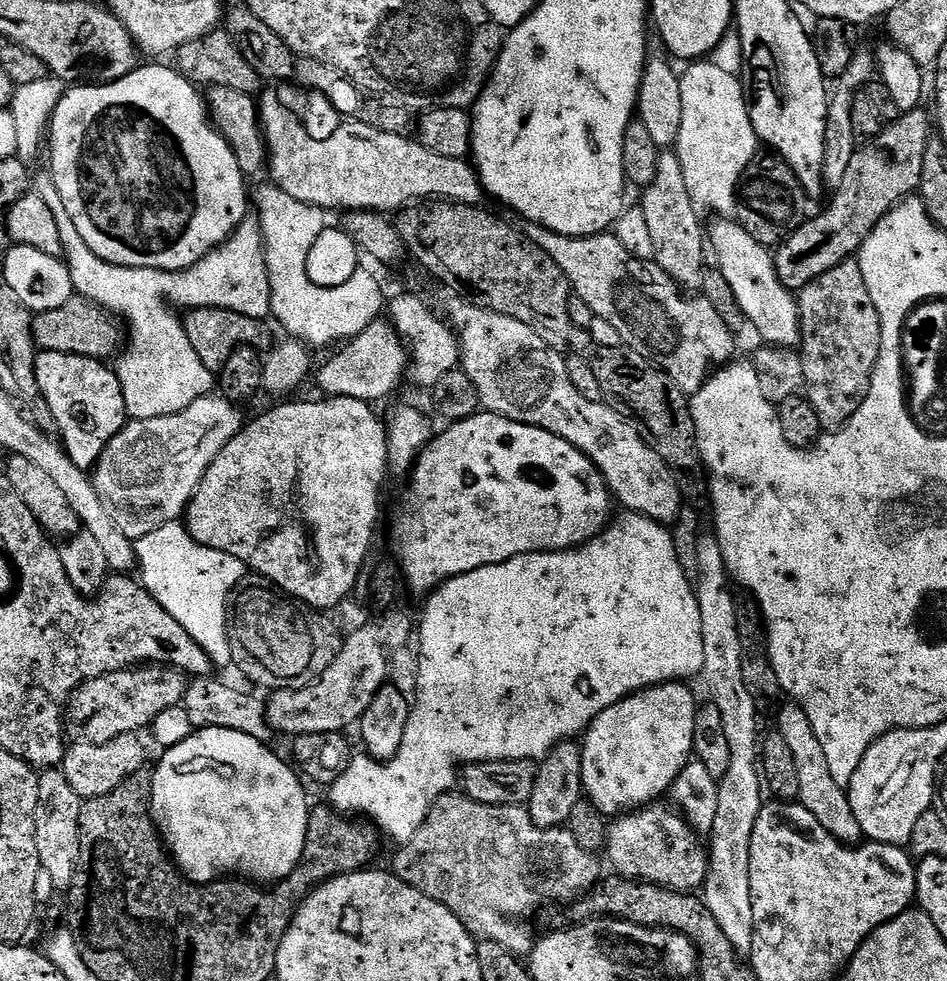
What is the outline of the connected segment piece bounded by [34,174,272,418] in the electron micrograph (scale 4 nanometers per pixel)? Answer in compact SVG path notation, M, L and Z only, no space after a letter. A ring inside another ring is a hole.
M37 175L34 180L34 192L50 206L55 221L58 222L58 234L62 236L64 247L63 261L68 265L68 273L72 279L73 289L85 300L92 300L99 308L105 308L113 317L119 318L132 331L132 341L127 341L126 350L119 353L114 364L118 382L124 386L124 401L131 415L136 418L149 416L169 416L186 410L198 398L209 395L214 388L214 373L202 366L202 358L194 354L194 346L190 346L190 338L184 332L184 325L179 315L172 313L168 304L177 304L180 310L194 308L229 308L235 312L245 312L250 318L264 320L272 311L270 298L270 278L264 253L264 235L260 229L260 218L255 214L245 216L244 221L232 231L232 236L216 251L202 258L192 268L182 272L163 272L153 268L127 268L117 264L107 264L98 258L82 242L82 234L78 234L78 226L70 222L70 214L66 214L66 206L62 206L62 198L58 194L56 184L51 175Z

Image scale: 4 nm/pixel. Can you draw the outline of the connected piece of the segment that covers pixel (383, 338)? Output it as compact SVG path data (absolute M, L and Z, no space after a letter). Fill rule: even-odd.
M376 318L365 323L364 328L351 341L345 343L324 365L315 373L316 380L325 397L345 396L358 398L369 402L384 400L400 384L400 379L406 376L410 368L410 357L395 328L387 319Z

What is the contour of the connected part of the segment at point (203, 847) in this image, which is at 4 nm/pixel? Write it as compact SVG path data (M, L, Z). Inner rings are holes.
M202 728L163 753L152 776L151 819L176 867L193 884L214 884L235 874L268 886L286 879L298 866L306 846L310 803L293 765L283 764L268 747L236 728Z

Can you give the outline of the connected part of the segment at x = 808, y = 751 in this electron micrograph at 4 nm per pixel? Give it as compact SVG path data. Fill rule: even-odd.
M795 702L785 703L779 712L778 731L782 738L786 738L786 746L790 746L790 754L794 754L794 766L798 766L798 803L806 806L806 810L810 810L810 814L814 814L814 818L826 826L835 840L859 841L862 833L858 818L854 818L846 789L838 786L838 782L834 782L834 777L830 775L826 753L822 750L822 742L818 742L818 734L814 734L814 726L810 726L810 718Z

